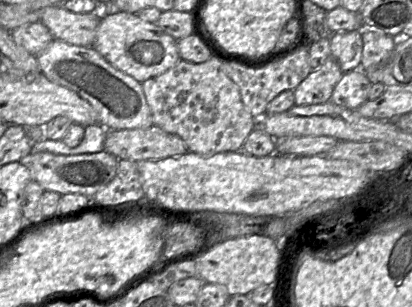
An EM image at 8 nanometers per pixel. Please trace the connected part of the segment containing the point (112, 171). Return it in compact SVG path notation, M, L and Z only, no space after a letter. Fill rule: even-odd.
M106 151L78 155L31 152L19 162L23 162L29 168L32 180L40 184L44 191L52 191L60 195L81 194L88 198L92 198L115 177L118 165L118 159Z

